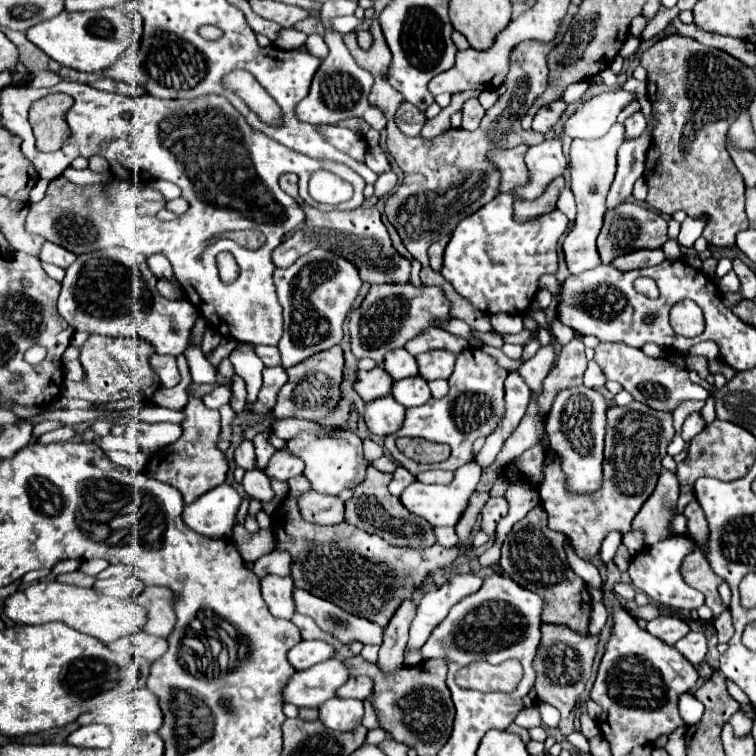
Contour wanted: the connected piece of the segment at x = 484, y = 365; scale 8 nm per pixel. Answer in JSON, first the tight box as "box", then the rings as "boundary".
{"box":[384,347,508,475],"boundary":[[[468,347],[466,351],[458,353],[454,373],[448,379],[448,383],[450,383],[448,395],[442,397],[442,399],[430,397],[424,405],[406,409],[406,419],[404,419],[402,429],[388,435],[386,441],[384,441],[384,447],[390,451],[394,461],[398,465],[402,465],[404,469],[416,469],[418,467],[418,471],[412,473],[412,475],[418,475],[426,467],[422,467],[422,465],[414,463],[412,459],[404,457],[394,445],[396,437],[406,435],[406,437],[422,437],[422,439],[436,441],[436,443],[448,443],[452,447],[450,461],[434,463],[432,467],[436,467],[436,469],[456,471],[458,467],[474,461],[474,453],[472,453],[474,439],[490,435],[492,429],[496,427],[496,423],[504,415],[504,379],[506,379],[506,375],[508,375],[508,371],[498,367],[496,361],[490,355],[482,353],[478,347]]]}

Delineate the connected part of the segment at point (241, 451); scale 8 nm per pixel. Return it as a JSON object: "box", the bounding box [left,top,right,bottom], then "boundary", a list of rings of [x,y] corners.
{"box":[234,439,256,469],"boundary":[[[244,439],[234,452],[236,465],[242,469],[256,469],[256,455],[251,440]]]}

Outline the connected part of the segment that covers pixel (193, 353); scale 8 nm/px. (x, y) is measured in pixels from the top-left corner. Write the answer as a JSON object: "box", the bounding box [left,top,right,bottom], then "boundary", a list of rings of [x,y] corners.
{"box":[184,335,216,385],"boundary":[[[190,335],[190,341],[188,341],[188,349],[184,351],[186,359],[188,359],[188,365],[190,365],[190,373],[192,373],[192,381],[196,385],[216,385],[216,367],[210,365],[200,349],[200,345],[196,345],[192,341],[192,335]]]}

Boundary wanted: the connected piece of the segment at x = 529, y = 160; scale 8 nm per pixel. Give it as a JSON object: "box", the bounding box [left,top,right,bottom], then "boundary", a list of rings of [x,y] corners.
{"box":[514,137,568,199],"boundary":[[[554,137],[536,147],[530,147],[526,153],[526,165],[530,169],[530,183],[526,187],[518,187],[514,195],[534,199],[568,167],[568,161],[562,153],[562,139]]]}

